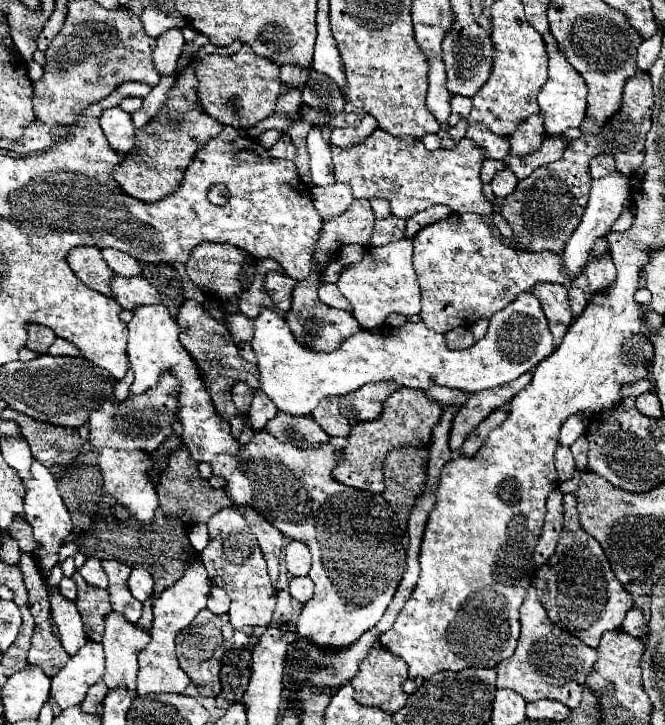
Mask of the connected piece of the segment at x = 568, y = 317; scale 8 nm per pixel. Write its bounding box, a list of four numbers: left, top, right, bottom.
[532,283,574,347]

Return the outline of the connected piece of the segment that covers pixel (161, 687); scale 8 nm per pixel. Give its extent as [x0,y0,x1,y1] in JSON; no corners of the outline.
[136,557,212,695]

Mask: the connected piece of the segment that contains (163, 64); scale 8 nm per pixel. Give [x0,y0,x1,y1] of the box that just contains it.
[152,29,184,77]

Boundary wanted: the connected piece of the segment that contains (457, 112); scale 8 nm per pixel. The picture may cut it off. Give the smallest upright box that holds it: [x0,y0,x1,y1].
[447,95,472,126]

